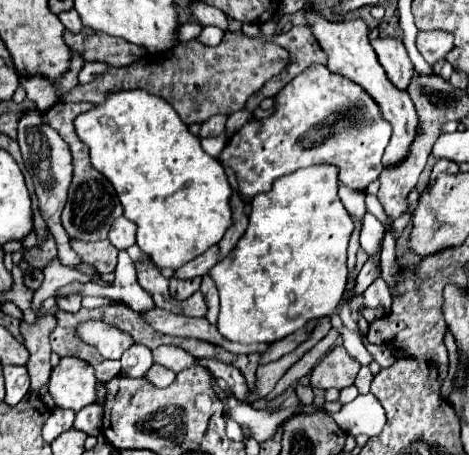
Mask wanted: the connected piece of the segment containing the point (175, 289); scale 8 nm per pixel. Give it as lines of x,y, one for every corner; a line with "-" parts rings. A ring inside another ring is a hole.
171,277
169,291
171,291
171,297
173,297
173,299
183,301
183,299
191,297
195,291
199,291
199,285
201,285
201,277
193,279
193,281
177,281
175,277

